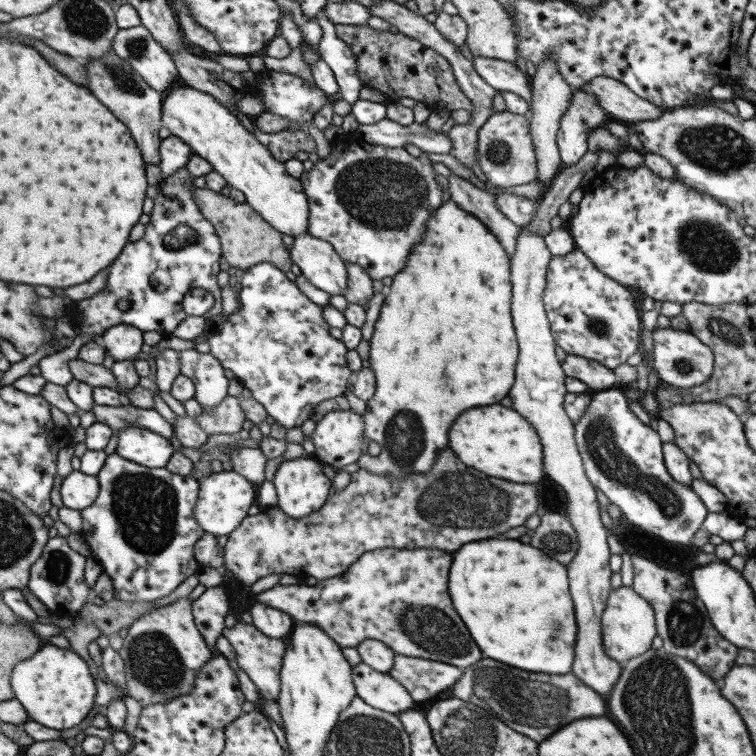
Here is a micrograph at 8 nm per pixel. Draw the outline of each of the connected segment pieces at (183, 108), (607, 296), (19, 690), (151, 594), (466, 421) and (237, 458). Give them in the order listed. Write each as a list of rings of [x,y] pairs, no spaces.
[[[186,85],[172,87],[162,98],[162,126],[171,134],[188,144],[193,155],[206,159],[214,171],[221,174],[227,184],[244,193],[248,203],[260,217],[282,234],[296,237],[308,232],[308,197],[300,179],[288,174],[286,165],[272,157],[272,154],[254,135],[250,133],[238,118],[212,96]]]
[[[578,248],[564,255],[552,255],[548,263],[546,288],[543,292],[544,308],[555,343],[567,353],[594,360],[614,370],[641,348],[641,312],[634,307],[630,287],[608,278]]]
[[[48,641],[44,642],[34,656],[16,664],[11,682],[16,700],[22,702],[30,721],[36,720],[38,724],[56,730],[78,726],[94,706],[97,694],[86,661],[71,648],[60,648]]]
[[[116,452],[105,458],[104,466],[96,477],[100,492],[88,508],[81,510],[83,527],[80,533],[103,573],[111,579],[115,599],[150,603],[172,594],[184,580],[199,572],[201,567],[192,552],[196,541],[205,532],[193,517],[199,493],[199,481],[196,478],[174,474],[166,467],[144,467],[126,460]]]
[[[492,404],[470,408],[468,412],[460,414],[450,428],[448,446],[464,464],[486,472],[488,476],[520,484],[534,484],[544,477],[542,446],[538,438],[528,420],[524,420],[518,412],[500,404]]]
[[[238,447],[227,452],[233,470],[260,487],[264,482],[265,454],[259,448]]]

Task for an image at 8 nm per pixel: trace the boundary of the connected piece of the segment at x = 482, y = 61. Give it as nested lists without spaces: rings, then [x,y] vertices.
[[[478,56],[472,60],[480,78],[484,78],[497,92],[512,92],[528,102],[529,113],[532,111],[531,81],[513,62]]]

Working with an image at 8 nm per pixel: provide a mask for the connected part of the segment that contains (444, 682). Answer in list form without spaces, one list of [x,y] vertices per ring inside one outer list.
[[[395,654],[392,668],[387,673],[406,688],[413,700],[420,702],[454,686],[462,672],[464,670],[445,662]]]

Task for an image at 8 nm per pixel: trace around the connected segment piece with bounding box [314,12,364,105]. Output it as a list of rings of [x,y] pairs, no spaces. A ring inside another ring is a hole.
[[[323,12],[314,20],[318,21],[323,30],[321,41],[318,43],[318,54],[333,70],[339,86],[337,99],[346,100],[348,104],[354,105],[359,100],[360,90],[364,87],[358,78],[358,59],[348,44],[338,38],[335,24],[330,22]]]

